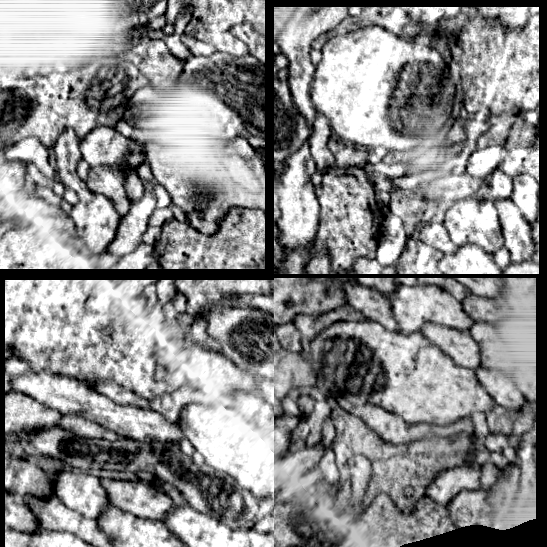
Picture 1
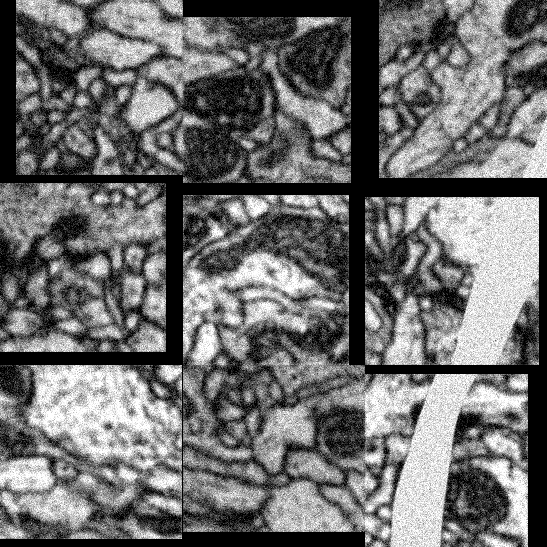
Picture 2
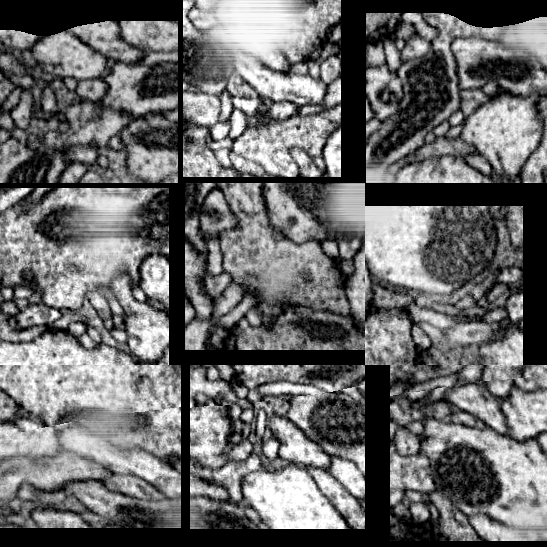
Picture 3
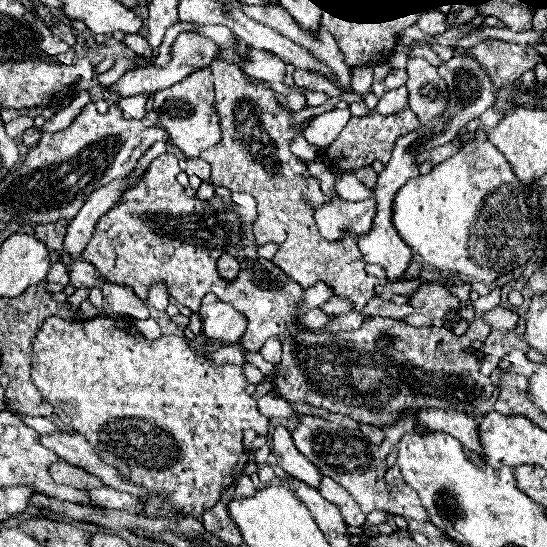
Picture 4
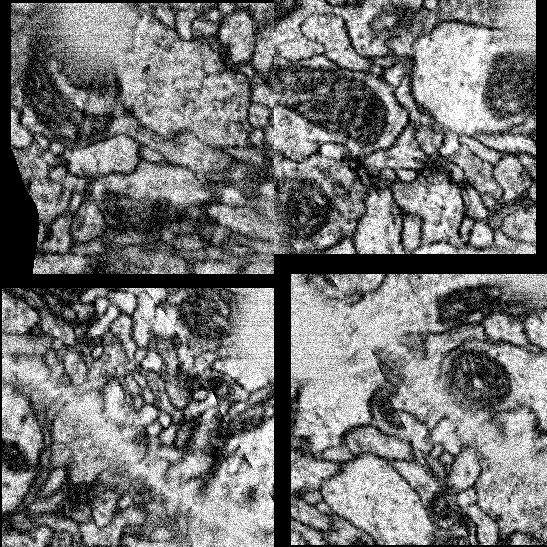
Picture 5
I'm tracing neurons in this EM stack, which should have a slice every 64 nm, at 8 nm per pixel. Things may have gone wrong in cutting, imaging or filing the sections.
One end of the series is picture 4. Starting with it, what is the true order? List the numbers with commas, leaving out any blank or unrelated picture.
4, 3, 1, 2, 5

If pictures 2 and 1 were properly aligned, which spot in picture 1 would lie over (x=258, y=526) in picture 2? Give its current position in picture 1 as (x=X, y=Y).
(x=190, y=458)

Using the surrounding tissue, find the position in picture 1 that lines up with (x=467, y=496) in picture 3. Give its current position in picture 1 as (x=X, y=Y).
(x=349, y=387)

